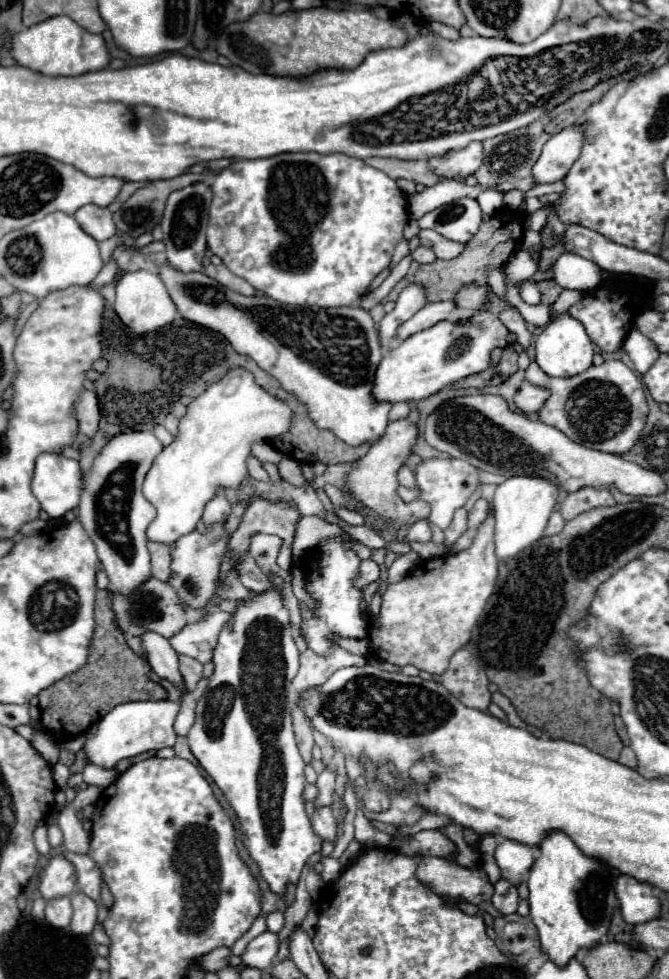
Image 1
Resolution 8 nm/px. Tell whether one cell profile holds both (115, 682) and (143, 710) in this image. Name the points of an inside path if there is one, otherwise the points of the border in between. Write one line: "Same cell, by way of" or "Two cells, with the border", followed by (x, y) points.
Two cells, with the border (86, 733), (106, 713), (109, 713), (114, 707), (122, 703), (163, 701), (168, 698)

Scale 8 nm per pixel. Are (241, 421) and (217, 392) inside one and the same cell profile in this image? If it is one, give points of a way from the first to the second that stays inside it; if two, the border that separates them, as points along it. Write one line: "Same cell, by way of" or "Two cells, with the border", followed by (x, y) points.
Same cell, by way of (225, 407)

